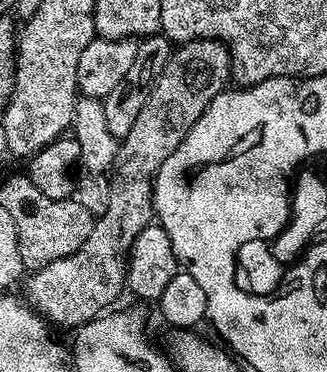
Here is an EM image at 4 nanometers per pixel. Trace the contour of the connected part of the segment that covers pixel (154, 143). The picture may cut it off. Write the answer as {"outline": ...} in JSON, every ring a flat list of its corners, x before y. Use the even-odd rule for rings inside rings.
{"outline":[[192,40,189,44,179,45,173,51,172,57,164,63,162,74,156,79,146,98,146,106,142,106,142,110,138,110,138,118,135,120,134,126,130,126,130,134,126,134,124,139,119,141,116,161,112,164,108,178,110,203,102,215,95,217,86,242,82,242,82,246,78,246,78,250,74,250,74,254,66,254,66,258,58,258,58,262,50,262,50,266,35,269,27,277,27,280,29,279,27,303,31,304,48,321,49,325,55,326,57,329,60,327,75,330,81,324,90,322,105,310,111,309,115,305,112,303,119,298,120,291,125,291,128,258,132,243,143,228,151,225,154,220,152,182,156,179,162,162,166,162,166,158,170,158,170,154,174,154,174,150,178,150,182,138,186,138,186,134,190,134,194,122,198,122,198,118,202,118,206,106,210,106,210,102,214,102,216,95,225,91,230,80,231,66,232,55,229,54,228,47,220,40]]}

